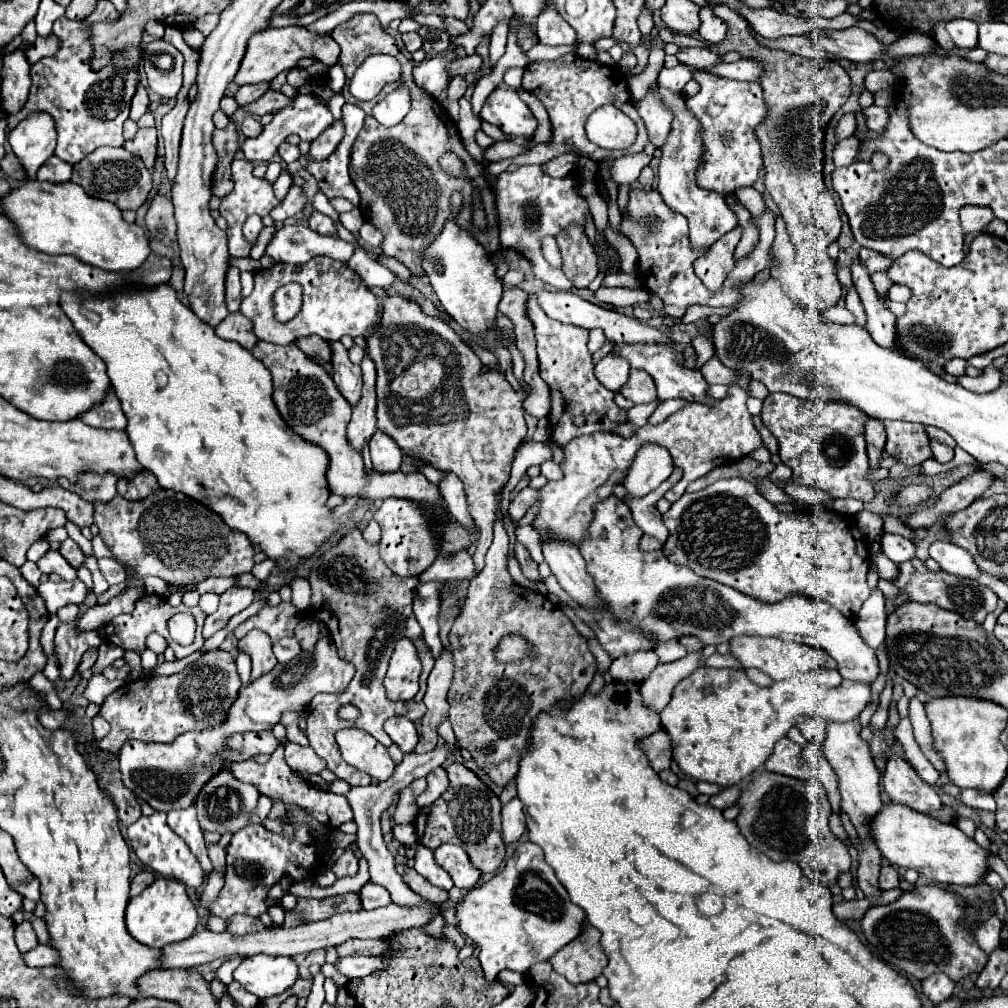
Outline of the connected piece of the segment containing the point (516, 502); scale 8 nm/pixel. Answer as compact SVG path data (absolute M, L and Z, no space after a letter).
M527 487L527 489L519 491L519 493L513 497L513 501L511 501L511 505L509 505L509 515L511 515L513 521L521 519L521 517L527 513L527 509L539 499L537 493L539 493L539 491Z

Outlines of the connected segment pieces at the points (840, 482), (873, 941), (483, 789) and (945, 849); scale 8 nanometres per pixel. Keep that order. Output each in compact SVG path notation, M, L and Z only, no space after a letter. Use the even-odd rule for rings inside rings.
M773 393L763 401L763 425L779 441L781 461L791 467L793 481L827 493L833 499L859 499L873 501L875 489L865 479L869 461L865 451L865 423L869 415L845 401L799 401L785 393Z
M927 885L903 893L901 899L889 905L869 907L861 919L861 929L873 953L893 969L905 971L915 979L945 973L953 981L959 981L973 971L981 971L987 963L987 955L971 941L971 933L955 925L959 917L963 917L963 909L955 897L937 885Z
M451 763L447 767L449 789L429 805L419 809L415 817L415 829L419 843L435 849L441 843L455 843L469 855L473 867L481 873L495 873L505 859L505 841L501 837L501 801L499 797L463 763Z
M883 803L881 811L875 813L869 823L869 837L891 865L903 869L915 869L919 875L935 883L975 885L989 869L987 851L981 849L971 837L963 835L953 823L941 823L931 815L919 813L903 803Z

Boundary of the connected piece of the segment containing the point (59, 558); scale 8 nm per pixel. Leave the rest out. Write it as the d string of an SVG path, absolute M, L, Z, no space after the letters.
M49 549L47 553L45 553L45 569L41 569L43 573L57 573L57 575L61 575L63 579L67 579L67 581L73 581L75 577L77 577L77 571L65 561L65 557L61 555L61 553L57 553L55 549Z

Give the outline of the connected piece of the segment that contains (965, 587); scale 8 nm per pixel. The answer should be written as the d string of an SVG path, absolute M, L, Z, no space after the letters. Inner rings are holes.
M905 561L899 565L899 575L889 581L899 589L899 595L907 595L909 601L919 601L919 603L933 603L941 609L955 611L965 619L975 621L977 625L983 625L987 613L991 613L997 605L997 597L979 597L975 593L975 585L969 585L969 579L953 577L945 571L929 571L929 569L911 569L911 561Z

